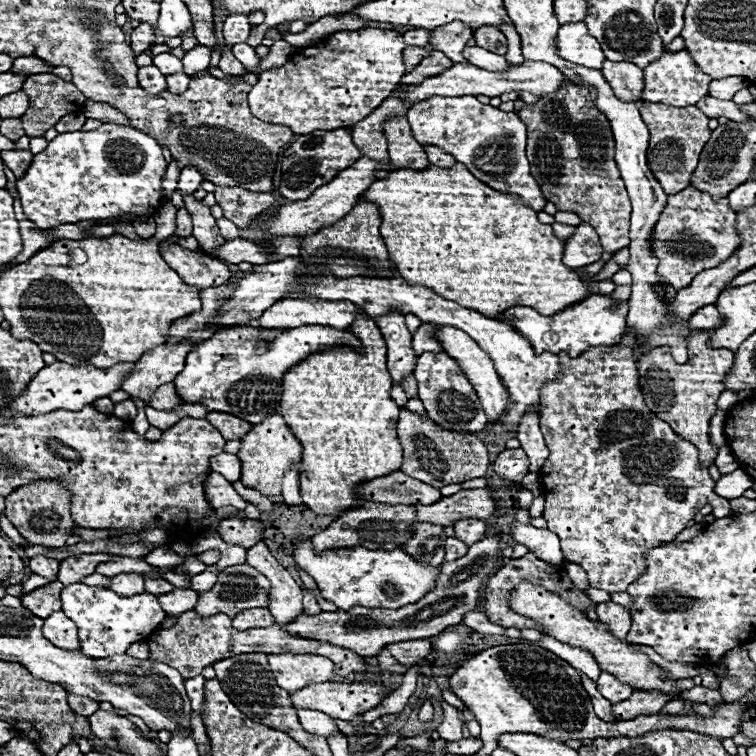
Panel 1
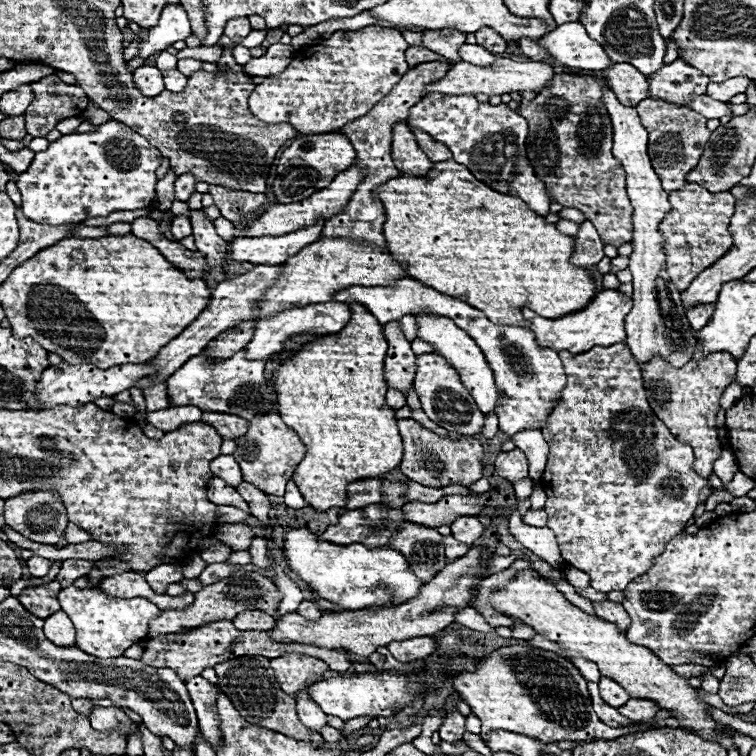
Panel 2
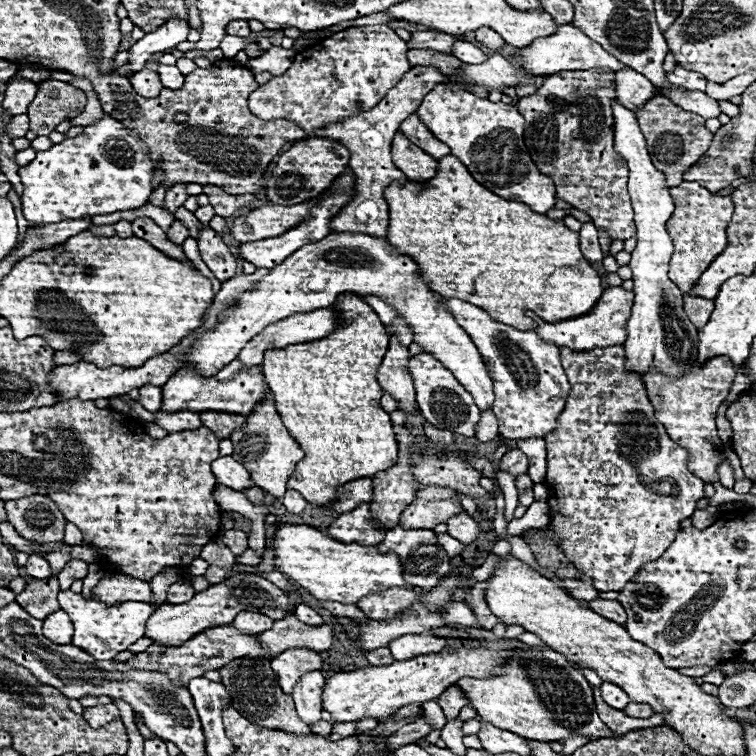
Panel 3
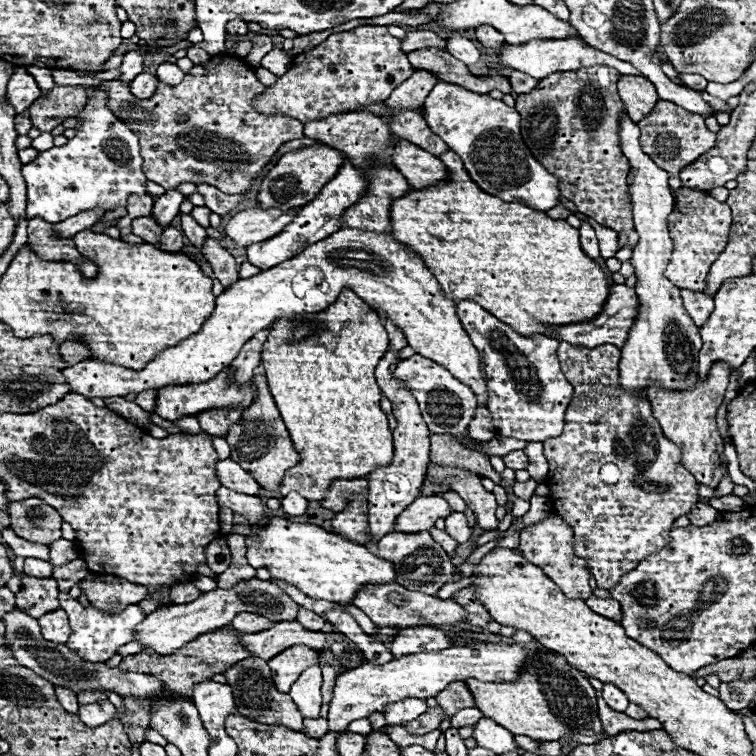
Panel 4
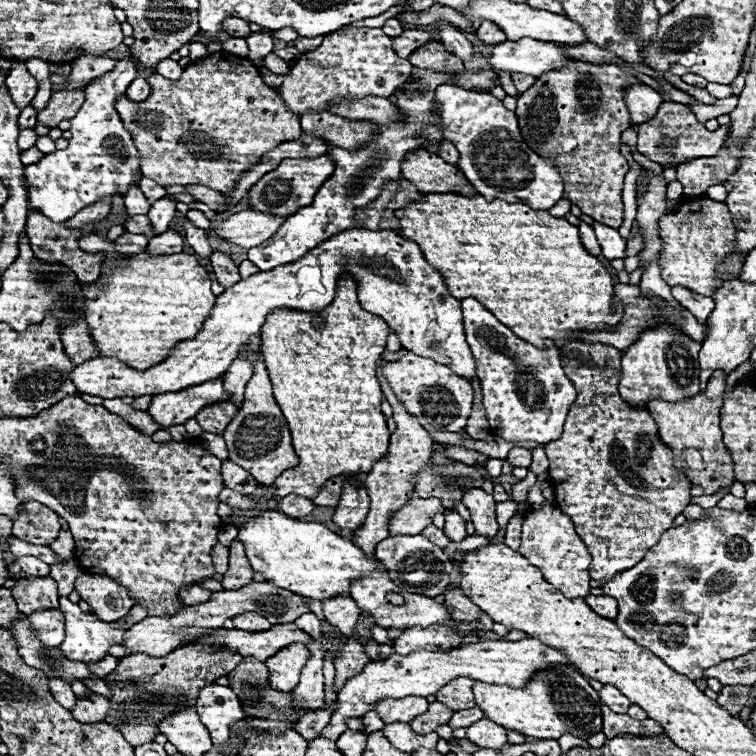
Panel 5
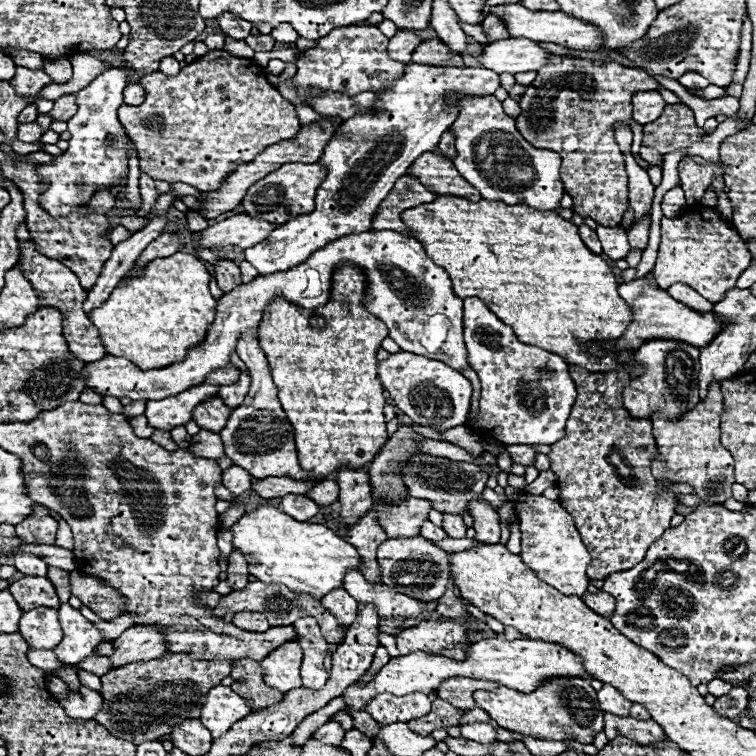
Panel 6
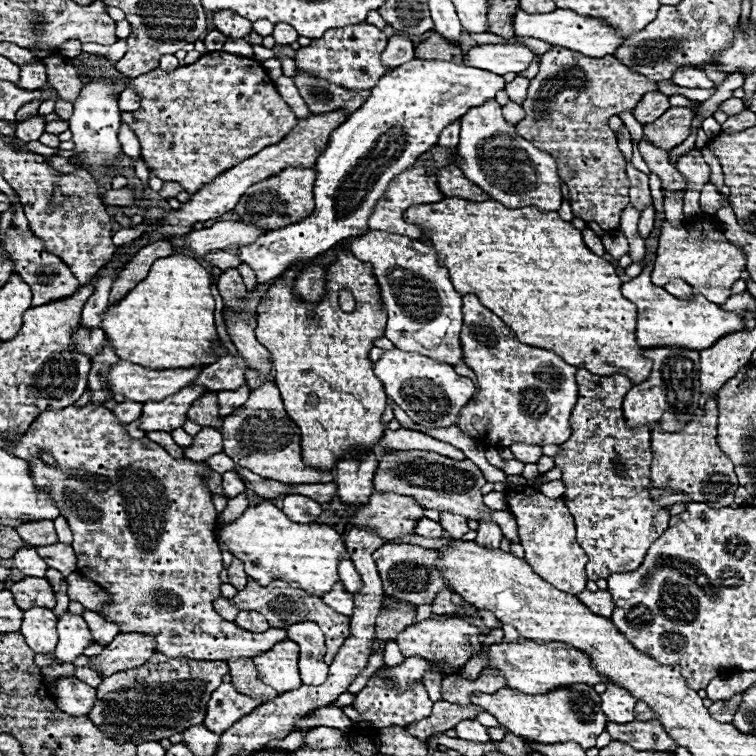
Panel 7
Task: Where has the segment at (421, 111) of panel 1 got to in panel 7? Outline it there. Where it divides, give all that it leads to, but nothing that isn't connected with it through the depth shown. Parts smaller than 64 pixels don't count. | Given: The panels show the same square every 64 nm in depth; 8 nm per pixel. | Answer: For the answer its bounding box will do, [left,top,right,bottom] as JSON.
[458,100,562,212]

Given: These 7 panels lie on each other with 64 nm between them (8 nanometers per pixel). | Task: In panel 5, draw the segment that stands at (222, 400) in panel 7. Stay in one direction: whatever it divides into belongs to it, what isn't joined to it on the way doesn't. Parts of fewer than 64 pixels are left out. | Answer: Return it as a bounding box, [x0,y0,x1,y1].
[224,356,252,406]

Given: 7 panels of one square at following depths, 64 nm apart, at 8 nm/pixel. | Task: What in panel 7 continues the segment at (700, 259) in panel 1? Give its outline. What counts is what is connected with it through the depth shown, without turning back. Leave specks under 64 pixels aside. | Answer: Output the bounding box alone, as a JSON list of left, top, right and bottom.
[652,216,746,304]

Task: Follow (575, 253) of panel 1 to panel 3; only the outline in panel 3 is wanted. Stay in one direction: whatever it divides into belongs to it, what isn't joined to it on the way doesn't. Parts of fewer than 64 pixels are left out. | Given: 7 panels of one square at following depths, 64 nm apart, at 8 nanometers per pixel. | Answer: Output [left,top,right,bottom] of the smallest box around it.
[580,222,604,262]

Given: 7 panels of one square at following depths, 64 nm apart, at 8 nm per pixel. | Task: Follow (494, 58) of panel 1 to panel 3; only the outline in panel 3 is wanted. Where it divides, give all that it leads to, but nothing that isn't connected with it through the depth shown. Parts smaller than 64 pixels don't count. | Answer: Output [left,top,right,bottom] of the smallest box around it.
[452,40,488,64]

